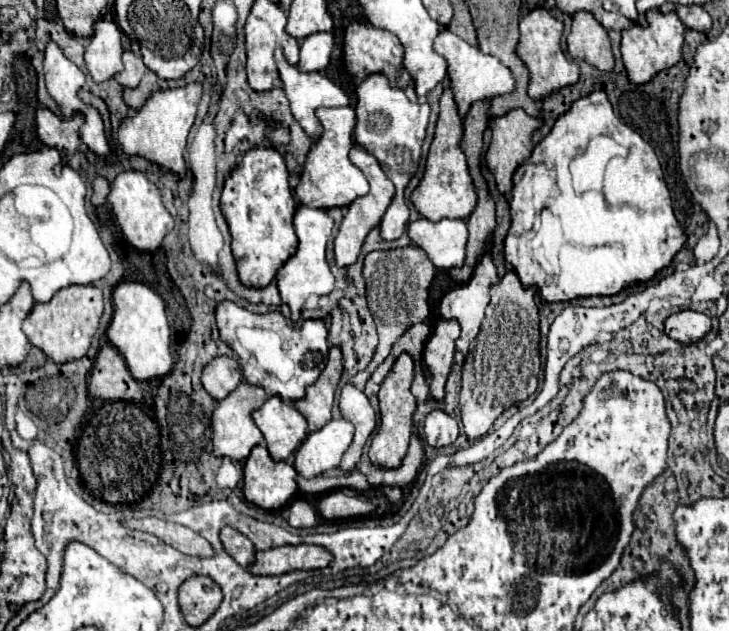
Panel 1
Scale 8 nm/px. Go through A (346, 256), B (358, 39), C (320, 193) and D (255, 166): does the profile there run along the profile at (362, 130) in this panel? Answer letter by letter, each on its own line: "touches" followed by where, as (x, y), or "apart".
A: touches (385, 175)
B: touches (385, 77)
C: touches (355, 122)
D: apart

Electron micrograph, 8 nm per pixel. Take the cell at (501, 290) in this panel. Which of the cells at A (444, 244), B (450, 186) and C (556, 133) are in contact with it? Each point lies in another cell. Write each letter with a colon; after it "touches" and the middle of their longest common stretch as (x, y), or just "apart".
A: apart
B: apart
C: touches (523, 284)

